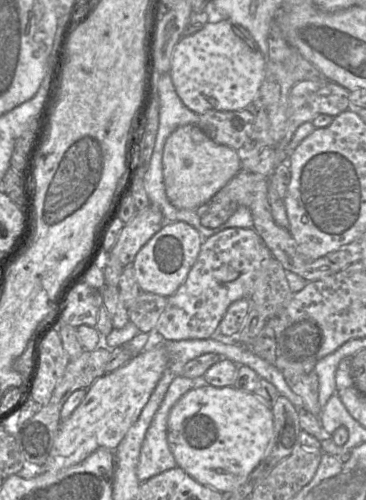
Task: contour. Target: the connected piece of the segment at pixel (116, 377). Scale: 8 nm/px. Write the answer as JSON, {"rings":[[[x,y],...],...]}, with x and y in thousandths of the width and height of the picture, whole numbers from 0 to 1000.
{"rings":[[[429,692],[391,700],[339,732],[260,760],[197,830],[169,842],[117,942],[150,944],[210,930],[270,896],[311,902],[374,842],[459,732],[454,698]]]}

